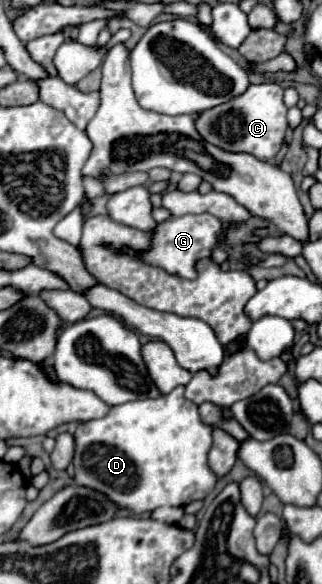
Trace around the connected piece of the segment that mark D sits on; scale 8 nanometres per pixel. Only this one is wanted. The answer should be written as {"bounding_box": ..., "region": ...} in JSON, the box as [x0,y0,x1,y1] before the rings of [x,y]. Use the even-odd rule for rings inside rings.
{"bounding_box":[73,386,215,514],"region":[[[177,386],[171,394],[165,394],[165,396],[159,396],[159,398],[153,398],[153,400],[133,400],[133,402],[125,402],[121,406],[113,406],[103,418],[99,420],[89,420],[89,422],[83,422],[77,426],[75,430],[75,456],[73,456],[73,466],[75,466],[75,482],[79,486],[85,486],[85,488],[91,488],[91,490],[97,490],[105,496],[109,496],[109,500],[113,500],[117,504],[119,510],[131,510],[131,514],[151,514],[155,508],[159,506],[187,506],[189,502],[193,500],[203,500],[207,494],[213,492],[215,488],[215,474],[209,470],[207,466],[207,454],[211,450],[211,426],[203,424],[201,422],[201,416],[199,416],[199,410],[197,410],[197,404],[193,404],[191,400],[187,400],[183,396],[185,388],[183,386]]]}

